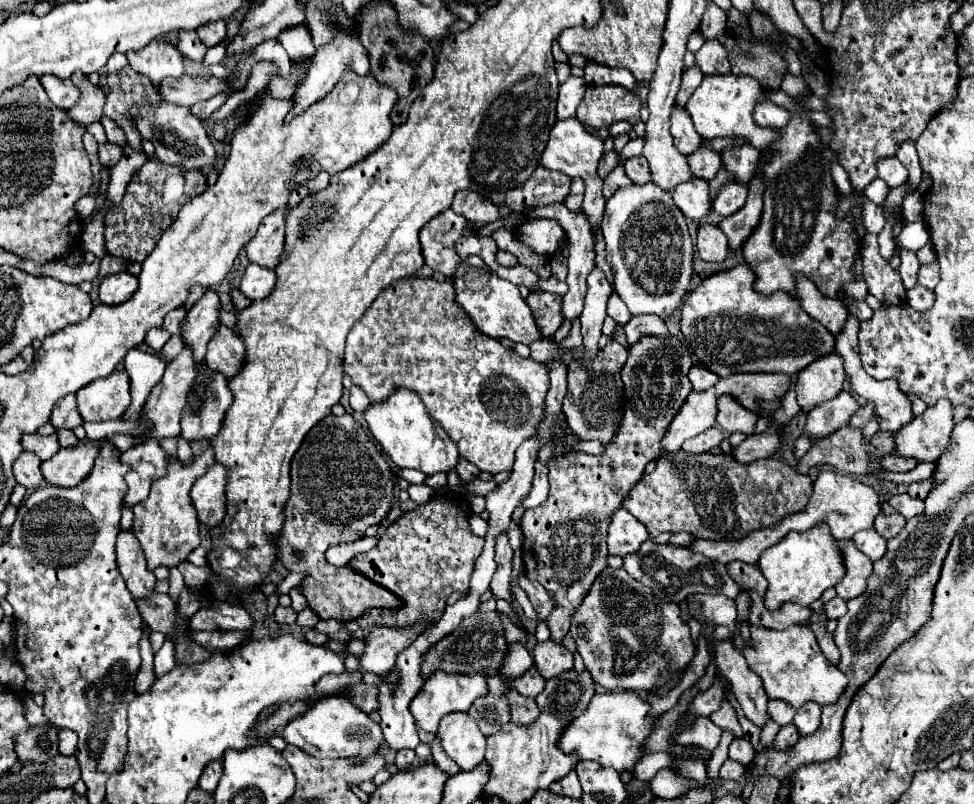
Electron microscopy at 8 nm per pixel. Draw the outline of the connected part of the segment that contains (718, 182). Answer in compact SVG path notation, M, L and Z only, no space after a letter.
M721 167L719 169L719 173L709 181L709 191L711 191L711 201L715 199L715 195L717 195L717 191L723 187L723 185L727 185L727 183L733 183L733 181L737 181L735 177L731 177L731 173L727 173L727 169L725 167Z

